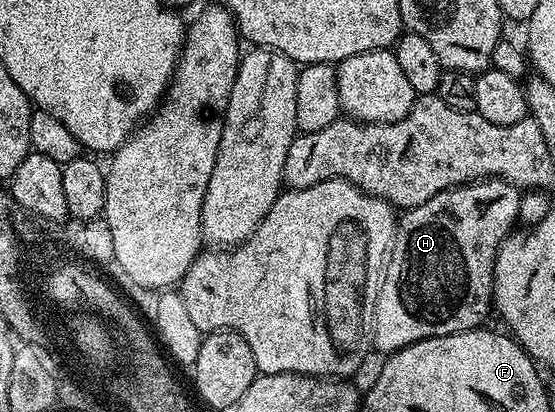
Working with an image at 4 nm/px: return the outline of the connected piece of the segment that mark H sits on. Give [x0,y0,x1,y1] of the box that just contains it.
[374,178,519,352]

